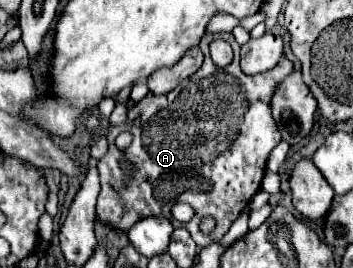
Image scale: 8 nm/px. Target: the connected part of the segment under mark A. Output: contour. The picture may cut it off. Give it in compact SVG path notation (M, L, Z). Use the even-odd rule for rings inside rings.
M206 33L200 41L200 49L204 53L204 65L194 75L186 77L166 95L148 93L128 111L128 119L122 125L112 125L106 133L108 153L98 161L102 189L96 211L98 217L114 229L128 231L140 217L158 215L166 217L174 227L188 229L196 245L206 247L216 243L230 229L260 189L268 155L280 143L280 131L270 113L270 101L276 87L292 73L294 65L290 59L282 57L274 69L262 75L246 75L240 69L240 47L230 33ZM216 37L228 37L228 43L234 47L234 61L226 69L216 67L208 53L208 43ZM138 115L142 115L142 121L134 125ZM122 131L134 135L132 145L124 151L114 145L116 135ZM122 159L134 167L132 179L126 179L120 169ZM178 201L194 207L196 215L192 221L180 223L172 217L170 209ZM204 217L216 219L216 227L210 235L200 231Z

